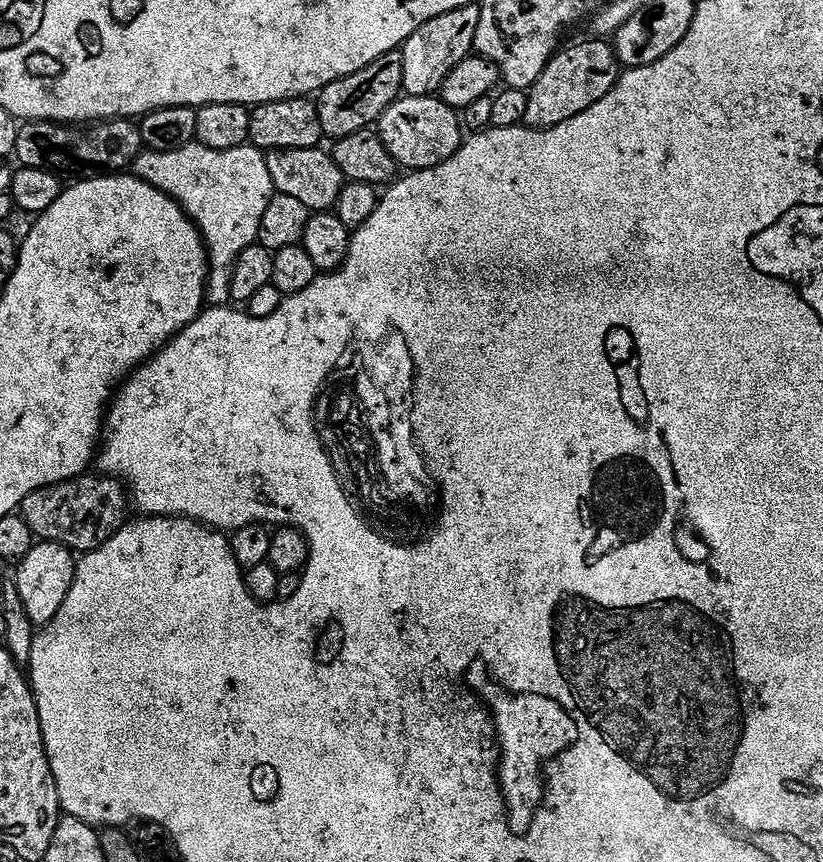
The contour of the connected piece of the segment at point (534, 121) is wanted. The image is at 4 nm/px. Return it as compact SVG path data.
M588 38L585 44L576 44L565 52L557 51L528 92L527 123L532 126L559 126L564 120L575 120L578 114L603 98L620 81L621 75L622 62L616 57L615 47L607 39Z

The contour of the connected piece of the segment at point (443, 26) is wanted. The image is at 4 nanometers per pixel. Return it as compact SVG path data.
M473 2L470 6L442 14L430 22L419 25L416 31L402 45L404 58L403 91L410 96L429 95L448 75L453 64L462 62L473 51L474 34L478 34L481 5Z

